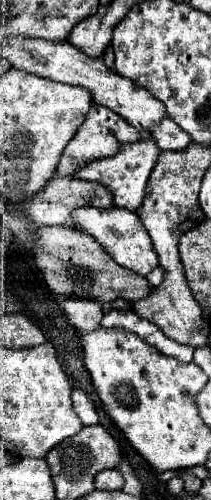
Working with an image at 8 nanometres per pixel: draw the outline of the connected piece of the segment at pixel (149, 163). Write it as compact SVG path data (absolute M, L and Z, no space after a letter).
M142 138L138 142L132 142L132 144L130 142L122 144L122 148L110 158L92 160L92 162L82 164L74 172L74 176L82 178L82 180L92 180L92 182L104 184L114 194L114 204L116 206L136 210L146 196L146 180L148 180L154 164L158 160L158 154L160 154L160 148L156 146L156 140L154 138Z

